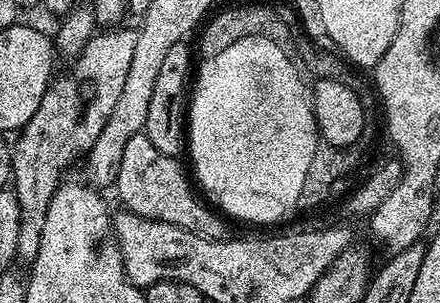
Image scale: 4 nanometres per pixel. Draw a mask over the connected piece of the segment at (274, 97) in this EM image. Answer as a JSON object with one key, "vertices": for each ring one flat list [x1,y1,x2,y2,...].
{"vertices":[[261,35,242,37,242,41,234,41,234,45,222,49,222,53,207,56,201,67,199,64,194,75,194,86,190,91,190,106,186,112,186,151,187,154,192,154,193,168,191,167,191,170,194,172,195,182,199,184,202,191,202,186,204,186,203,194,225,216,233,215,234,218,241,219,244,223,276,223,279,219,286,218,291,211,295,212,297,210,296,202,302,193,302,185,306,185,306,173,310,173,310,161,314,161,318,150,316,119,312,115,312,93,309,84,307,82,304,84,300,80,300,75,296,72,297,64,291,54,287,55,288,53,285,48,279,47,274,41]]}

